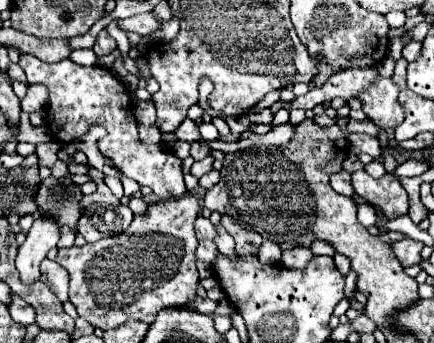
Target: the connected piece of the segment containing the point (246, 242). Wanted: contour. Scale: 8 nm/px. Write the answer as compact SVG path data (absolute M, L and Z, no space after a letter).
M223 216L221 226L227 230L227 234L231 234L235 238L237 254L241 254L241 256L257 256L259 246L263 244L263 238L257 232L235 224L233 220L229 220L229 216Z

